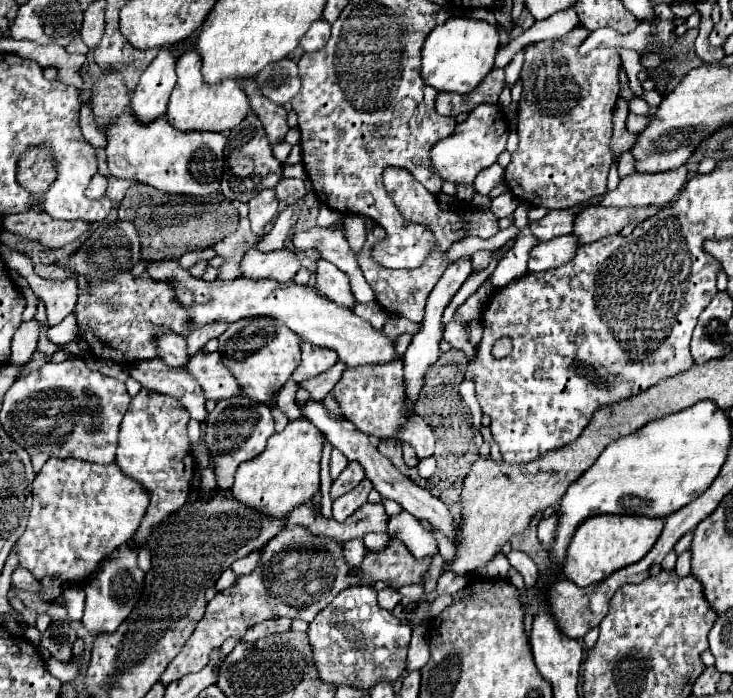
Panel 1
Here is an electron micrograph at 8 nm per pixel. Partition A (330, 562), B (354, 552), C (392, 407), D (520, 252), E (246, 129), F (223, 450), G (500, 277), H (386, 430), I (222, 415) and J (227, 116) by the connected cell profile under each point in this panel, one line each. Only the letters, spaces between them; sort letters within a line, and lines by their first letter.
A
B
C H
D G
E
F I
J

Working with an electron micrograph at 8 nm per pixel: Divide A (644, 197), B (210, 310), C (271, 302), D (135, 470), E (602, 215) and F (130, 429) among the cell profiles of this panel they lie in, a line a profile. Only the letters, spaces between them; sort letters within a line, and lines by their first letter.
A
B C
D F
E

